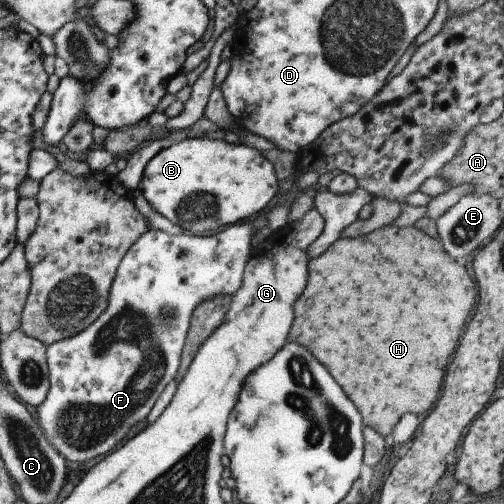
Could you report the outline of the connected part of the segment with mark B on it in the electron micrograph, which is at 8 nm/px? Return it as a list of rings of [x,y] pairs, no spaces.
[[[199,137],[161,148],[145,164],[139,189],[151,208],[192,235],[251,219],[277,192],[273,165],[254,148]]]

